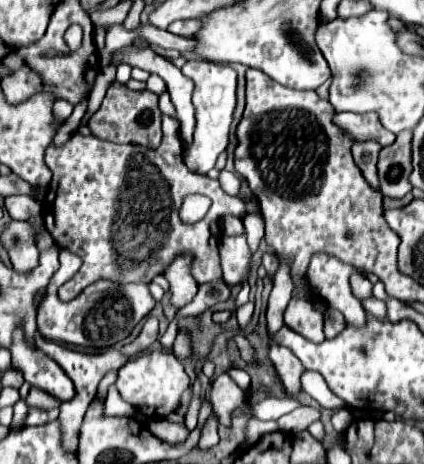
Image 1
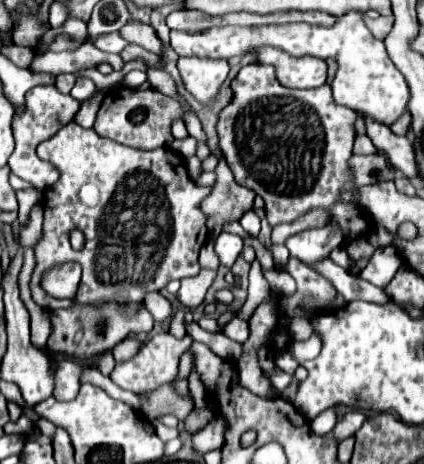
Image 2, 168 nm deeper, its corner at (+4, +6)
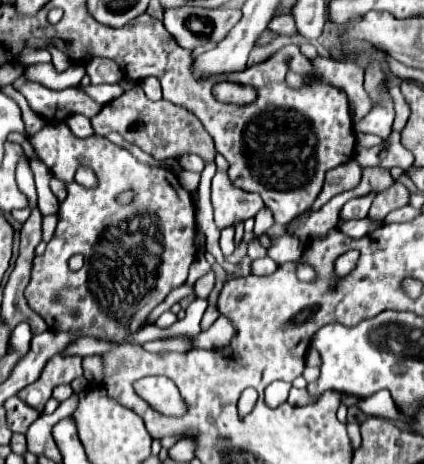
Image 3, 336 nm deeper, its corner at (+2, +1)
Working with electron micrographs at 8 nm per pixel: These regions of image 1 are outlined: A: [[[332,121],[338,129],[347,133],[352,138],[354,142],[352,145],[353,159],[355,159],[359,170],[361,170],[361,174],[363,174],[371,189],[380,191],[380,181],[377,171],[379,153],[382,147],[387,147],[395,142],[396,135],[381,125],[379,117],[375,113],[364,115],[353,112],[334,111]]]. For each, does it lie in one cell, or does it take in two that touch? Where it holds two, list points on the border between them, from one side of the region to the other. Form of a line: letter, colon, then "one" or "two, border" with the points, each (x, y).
A: two, border (354, 143), (373, 140), (382, 146)

